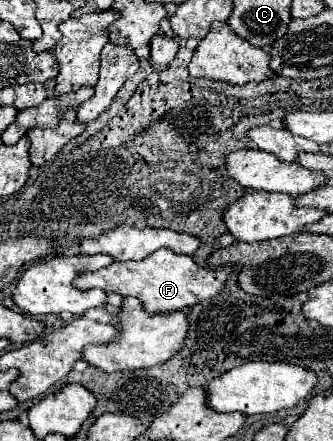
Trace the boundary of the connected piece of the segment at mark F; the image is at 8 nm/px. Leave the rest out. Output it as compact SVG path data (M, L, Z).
M158 249L150 257L142 261L114 261L112 265L78 275L72 285L78 289L92 289L98 287L106 293L118 293L122 297L132 295L142 301L144 311L148 313L164 313L164 311L182 311L184 307L192 307L192 303L200 303L220 287L224 287L224 279L228 277L232 269L230 267L218 267L218 269L204 269L194 263L190 255L178 255L172 249Z

